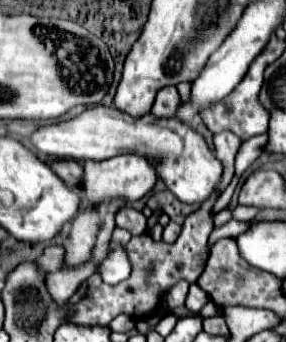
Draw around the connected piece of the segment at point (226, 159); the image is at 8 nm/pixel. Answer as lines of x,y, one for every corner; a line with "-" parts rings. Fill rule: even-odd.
220,132
214,136
214,148
216,148
216,156
220,158
224,172
222,172
222,182
218,184
218,194
224,192
224,188
230,184
232,176
234,176
234,156
240,148
242,140
232,134
232,132

